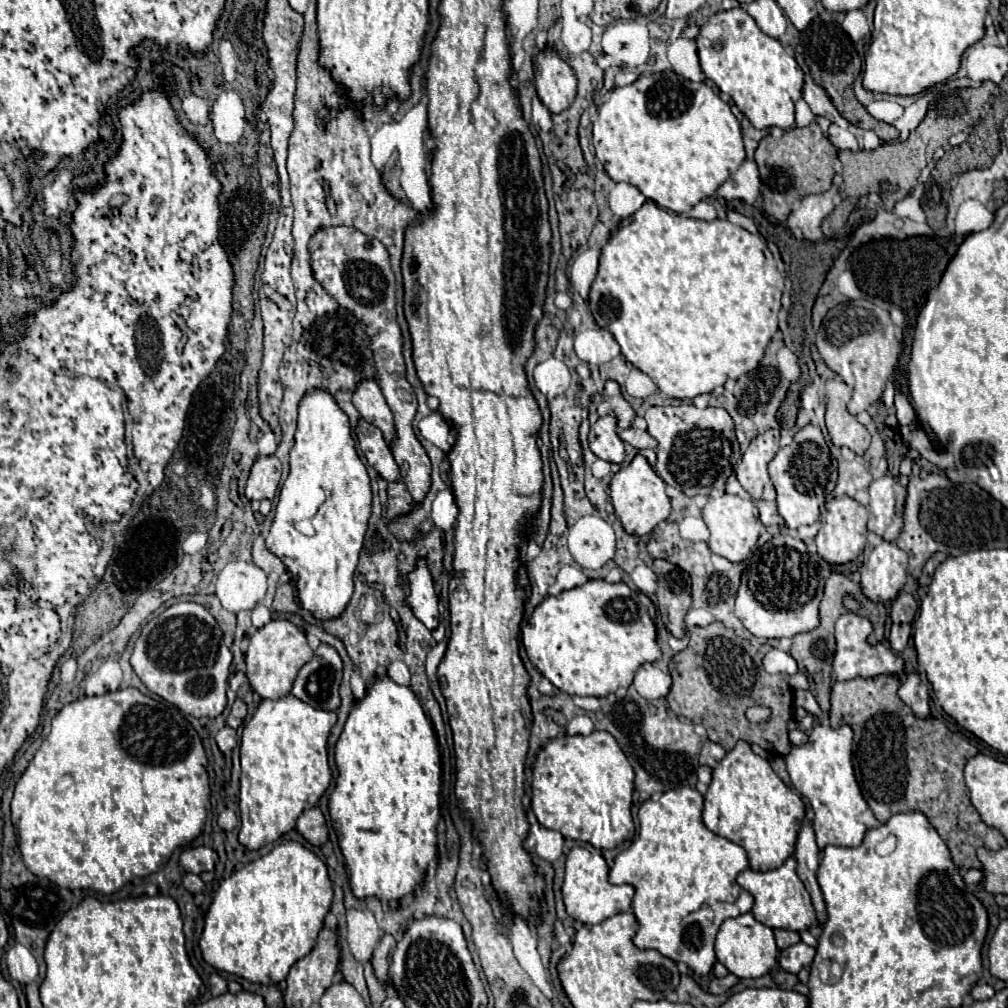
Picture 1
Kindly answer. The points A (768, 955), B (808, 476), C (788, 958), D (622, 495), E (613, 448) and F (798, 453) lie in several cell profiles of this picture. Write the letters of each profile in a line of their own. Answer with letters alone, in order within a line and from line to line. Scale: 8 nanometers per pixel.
A
B F
C
D
E

